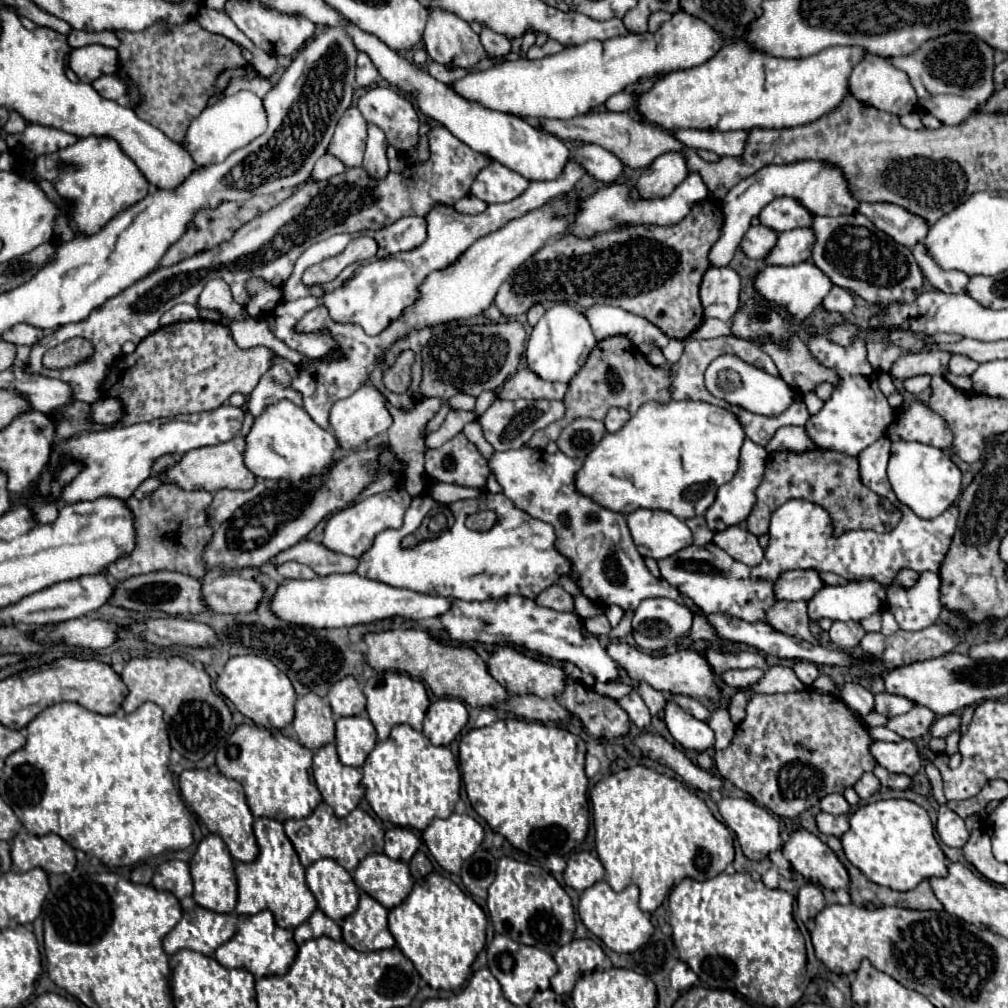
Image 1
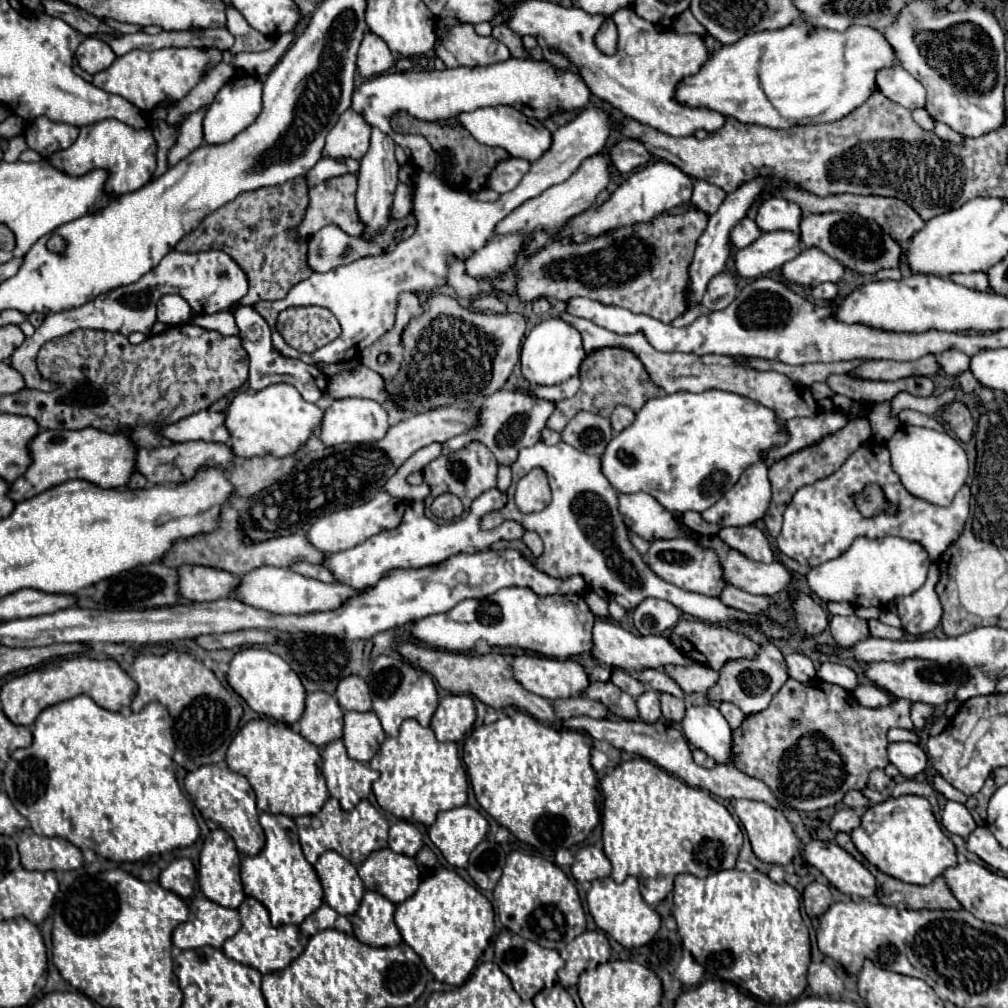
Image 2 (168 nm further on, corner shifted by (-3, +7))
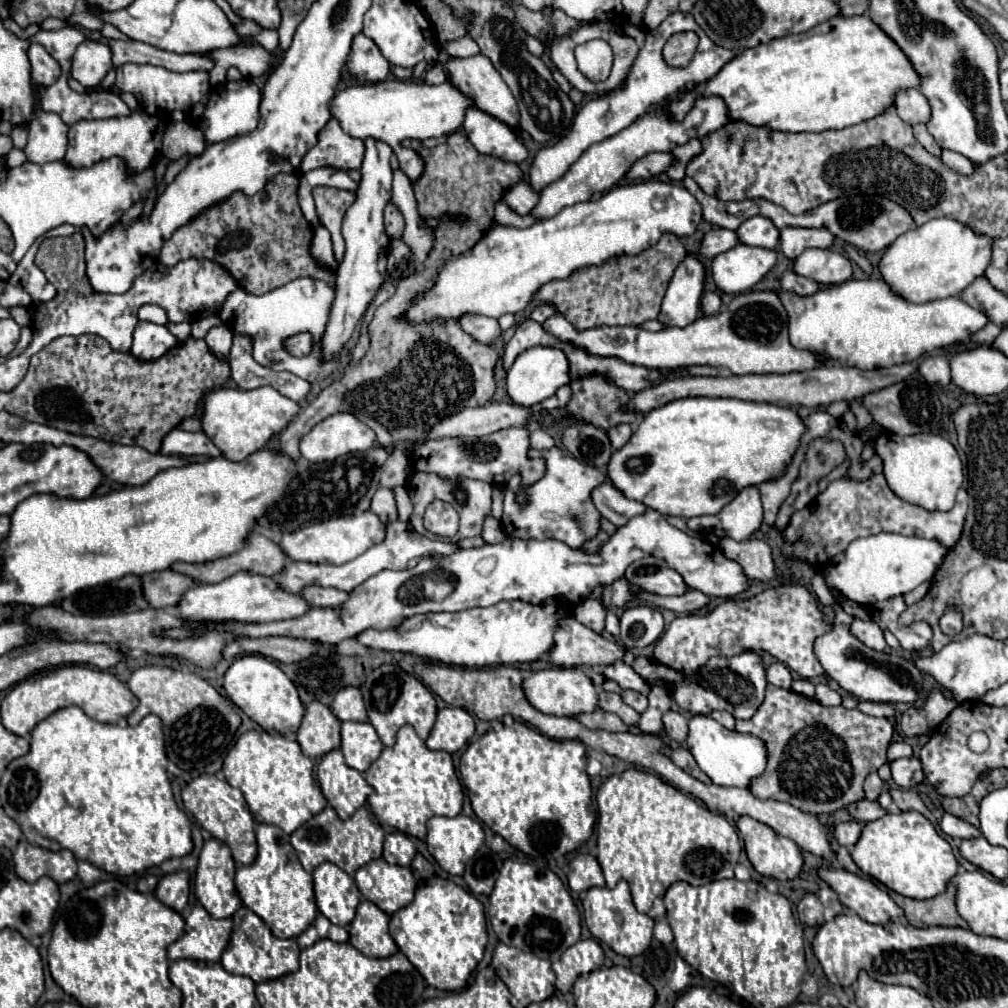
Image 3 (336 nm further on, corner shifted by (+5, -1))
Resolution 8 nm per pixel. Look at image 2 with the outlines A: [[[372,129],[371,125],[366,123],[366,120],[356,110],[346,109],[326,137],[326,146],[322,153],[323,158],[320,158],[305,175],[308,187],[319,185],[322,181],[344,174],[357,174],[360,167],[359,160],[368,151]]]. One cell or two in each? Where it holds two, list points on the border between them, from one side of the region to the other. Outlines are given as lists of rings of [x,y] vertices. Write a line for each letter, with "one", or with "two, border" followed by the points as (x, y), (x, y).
A: two, border (323, 157), (351, 157), (358, 160)

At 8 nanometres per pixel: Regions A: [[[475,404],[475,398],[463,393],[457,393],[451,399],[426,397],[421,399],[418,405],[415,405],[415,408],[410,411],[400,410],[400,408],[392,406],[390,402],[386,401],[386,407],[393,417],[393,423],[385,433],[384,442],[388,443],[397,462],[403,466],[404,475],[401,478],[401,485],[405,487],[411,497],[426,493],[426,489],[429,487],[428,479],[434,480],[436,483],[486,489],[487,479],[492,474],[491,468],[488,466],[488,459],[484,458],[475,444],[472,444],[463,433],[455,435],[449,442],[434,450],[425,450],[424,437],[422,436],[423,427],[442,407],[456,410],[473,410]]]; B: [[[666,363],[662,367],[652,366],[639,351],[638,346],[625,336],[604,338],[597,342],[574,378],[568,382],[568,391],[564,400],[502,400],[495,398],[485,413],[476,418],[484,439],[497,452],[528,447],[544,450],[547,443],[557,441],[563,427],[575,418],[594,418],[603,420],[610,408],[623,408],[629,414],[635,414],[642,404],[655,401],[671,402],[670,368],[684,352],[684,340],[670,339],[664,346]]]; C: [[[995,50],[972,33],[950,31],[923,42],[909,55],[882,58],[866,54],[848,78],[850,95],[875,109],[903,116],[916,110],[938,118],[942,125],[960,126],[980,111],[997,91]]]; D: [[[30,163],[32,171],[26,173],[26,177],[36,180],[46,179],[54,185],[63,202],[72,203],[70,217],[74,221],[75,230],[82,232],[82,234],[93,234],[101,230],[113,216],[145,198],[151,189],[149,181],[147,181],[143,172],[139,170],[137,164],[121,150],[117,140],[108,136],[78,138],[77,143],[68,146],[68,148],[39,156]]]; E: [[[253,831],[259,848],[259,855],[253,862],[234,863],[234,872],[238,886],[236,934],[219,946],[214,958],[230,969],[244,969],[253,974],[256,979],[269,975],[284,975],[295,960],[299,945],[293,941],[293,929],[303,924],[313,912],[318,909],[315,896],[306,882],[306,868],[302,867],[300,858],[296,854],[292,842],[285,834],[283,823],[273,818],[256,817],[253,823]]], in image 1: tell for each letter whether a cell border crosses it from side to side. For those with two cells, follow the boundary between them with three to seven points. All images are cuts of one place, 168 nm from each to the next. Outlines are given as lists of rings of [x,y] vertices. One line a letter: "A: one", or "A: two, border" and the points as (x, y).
A: two, border (426, 450), (423, 454), (423, 468), (428, 478)
B: two, border (563, 401), (565, 413), (559, 419), (539, 429), (528, 440), (525, 444), (526, 446)
C: two, border (887, 59), (908, 77), (916, 94), (919, 109)
D: one
E: two, border (238, 915), (256, 913), (267, 909), (278, 925), (292, 930)

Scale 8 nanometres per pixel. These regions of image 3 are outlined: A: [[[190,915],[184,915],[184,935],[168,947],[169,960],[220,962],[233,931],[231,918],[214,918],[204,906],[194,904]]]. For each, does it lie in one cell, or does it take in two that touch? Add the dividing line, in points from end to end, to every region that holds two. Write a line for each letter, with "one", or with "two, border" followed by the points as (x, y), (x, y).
A: one

